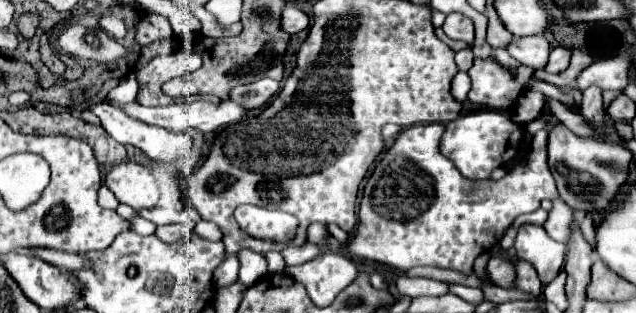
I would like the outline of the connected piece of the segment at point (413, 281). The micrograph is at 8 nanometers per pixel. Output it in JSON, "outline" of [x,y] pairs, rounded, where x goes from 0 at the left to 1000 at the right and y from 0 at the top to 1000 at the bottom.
{"outline":[[[631,882],[624,895],[624,939],[627,946],[693,946],[706,933],[706,907],[703,901],[687,901],[687,895],[675,895],[675,888],[640,888]]]}

